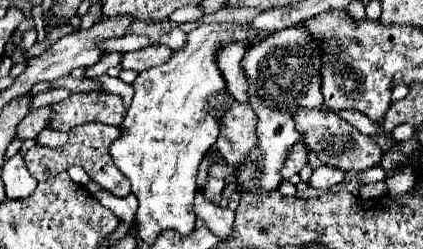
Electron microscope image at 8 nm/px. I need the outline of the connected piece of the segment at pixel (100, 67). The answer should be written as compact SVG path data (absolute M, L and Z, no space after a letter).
M121 52L105 53L96 64L87 68L84 78L96 78L105 74L109 68L120 64L121 57Z

